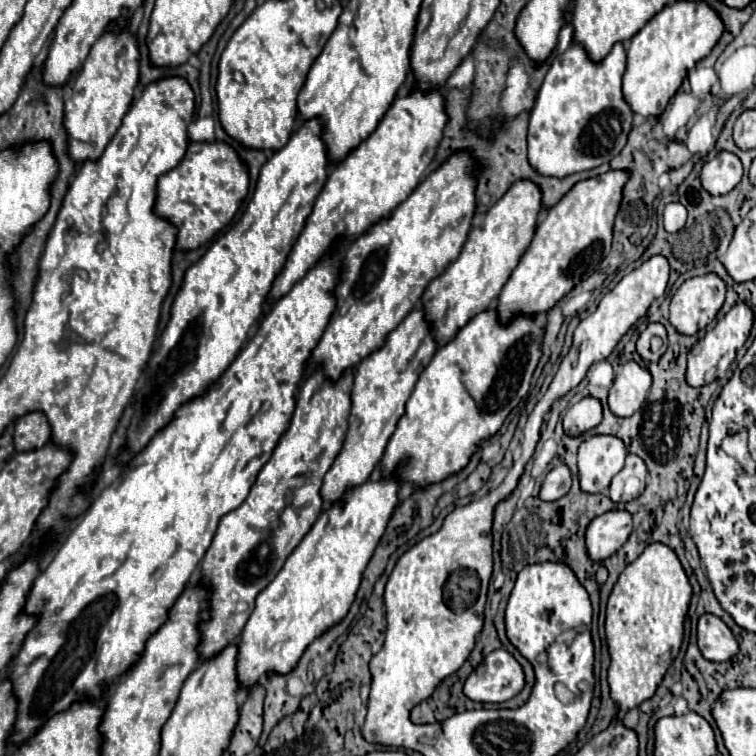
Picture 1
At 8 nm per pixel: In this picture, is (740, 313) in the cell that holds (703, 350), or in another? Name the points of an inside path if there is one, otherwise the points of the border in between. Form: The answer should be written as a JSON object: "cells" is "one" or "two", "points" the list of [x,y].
{"cells":"one","points":[[713,350],[727,329],[737,325]]}

